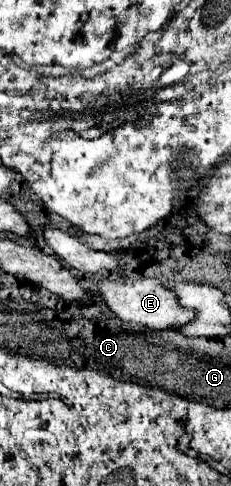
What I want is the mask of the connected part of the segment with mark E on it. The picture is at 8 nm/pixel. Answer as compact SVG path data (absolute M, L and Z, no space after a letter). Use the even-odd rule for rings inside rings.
M145 278L135 284L103 280L99 282L99 292L101 292L101 298L107 302L107 306L117 316L123 316L125 322L137 322L151 330L175 330L189 324L197 316L191 308L183 308L179 304L175 292L167 290L159 280L153 280L153 278Z

